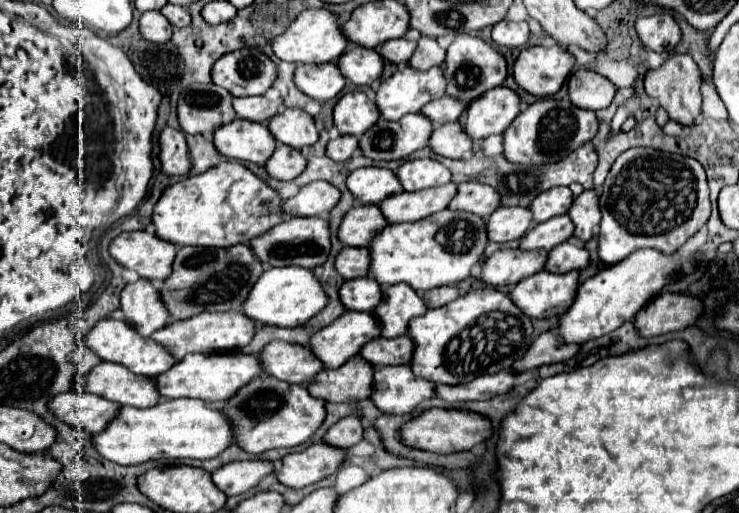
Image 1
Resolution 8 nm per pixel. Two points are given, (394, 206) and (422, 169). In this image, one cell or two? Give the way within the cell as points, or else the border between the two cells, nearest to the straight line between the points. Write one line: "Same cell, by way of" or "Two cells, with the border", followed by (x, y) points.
Two cells, with the border (403, 191), (414, 193), (415, 191), (430, 189), (433, 187), (440, 187), (448, 184), (448, 182), (451, 181)

